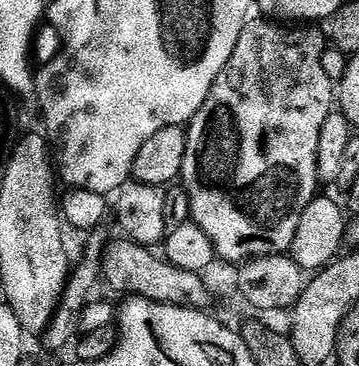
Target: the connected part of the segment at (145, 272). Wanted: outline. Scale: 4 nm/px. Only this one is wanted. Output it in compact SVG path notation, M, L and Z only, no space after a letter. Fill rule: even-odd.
M129 239L115 240L106 248L106 253L102 259L102 274L104 281L111 285L118 293L126 293L130 297L143 297L149 301L155 301L161 305L175 305L176 307L184 307L185 309L201 309L207 308L206 304L212 301L211 293L199 274L192 271L180 271L180 267L176 267L171 261L158 257L157 252L151 251L147 246L136 245Z

